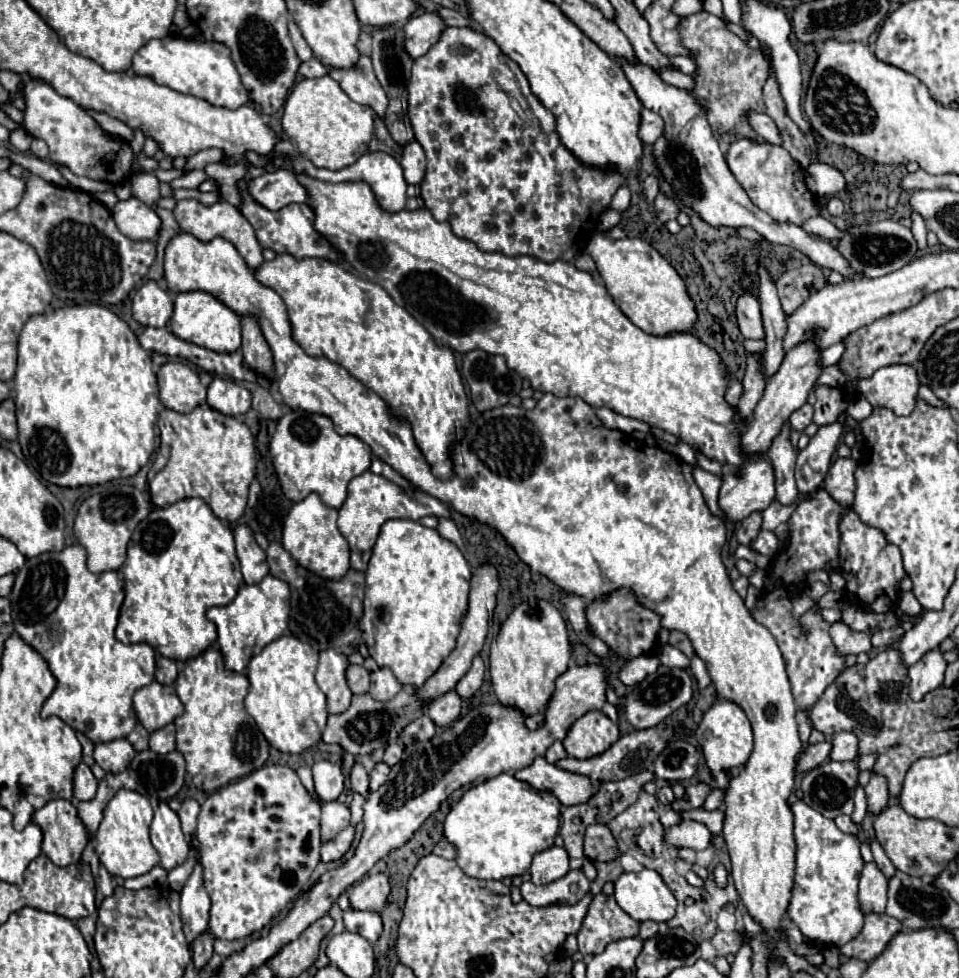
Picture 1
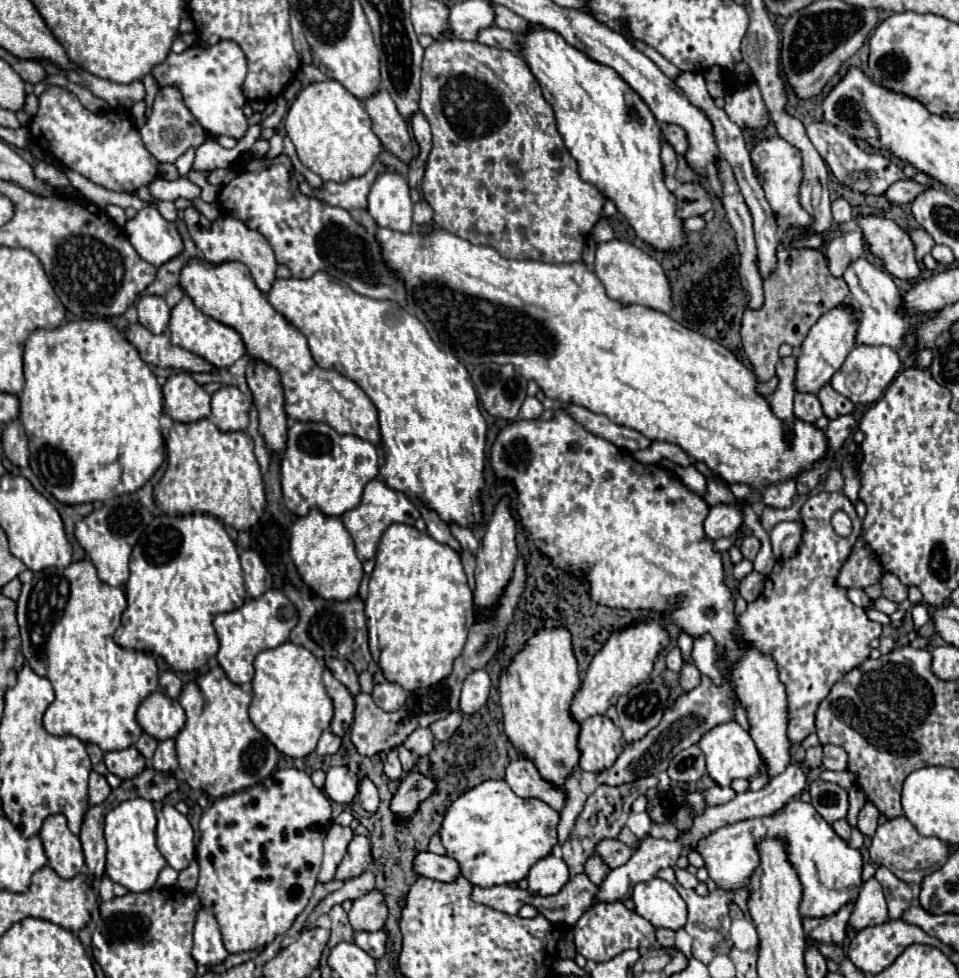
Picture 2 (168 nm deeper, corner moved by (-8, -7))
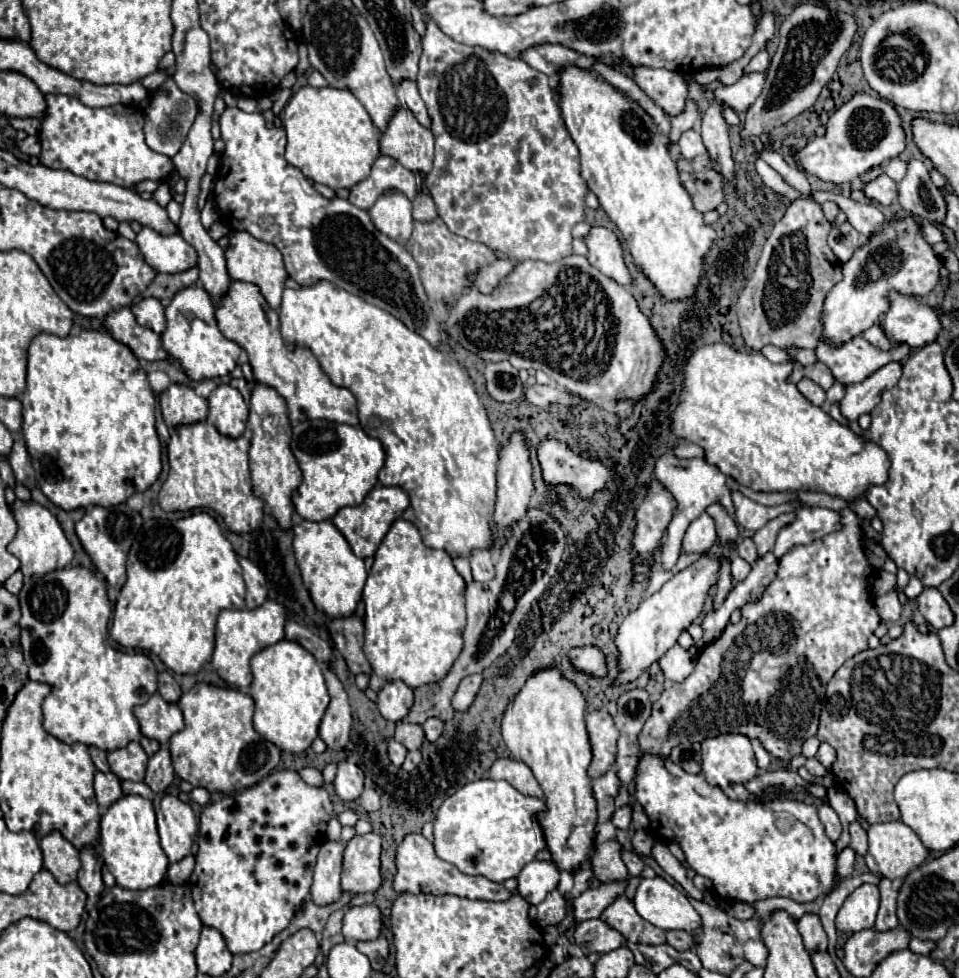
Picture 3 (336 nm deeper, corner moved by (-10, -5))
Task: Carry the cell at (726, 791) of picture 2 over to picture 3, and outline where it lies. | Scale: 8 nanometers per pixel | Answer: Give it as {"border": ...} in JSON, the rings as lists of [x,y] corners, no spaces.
{"border":[[[732,785],[732,787],[726,787],[724,793],[734,799],[734,801],[748,801],[750,799],[750,793],[744,789],[744,785]]]}

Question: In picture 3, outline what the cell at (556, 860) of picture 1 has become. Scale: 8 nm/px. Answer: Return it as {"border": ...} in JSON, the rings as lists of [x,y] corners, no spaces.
{"border":[[[530,861],[518,875],[518,891],[520,895],[532,903],[538,905],[550,891],[558,887],[560,881],[560,869],[554,861]]]}

